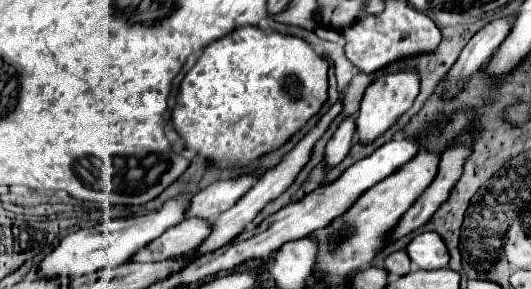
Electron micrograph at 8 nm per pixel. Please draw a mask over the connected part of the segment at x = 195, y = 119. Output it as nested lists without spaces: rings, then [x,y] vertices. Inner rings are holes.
[[[244,25],[244,27],[238,27],[232,33],[224,35],[222,39],[210,43],[202,51],[196,65],[188,71],[188,75],[180,83],[180,95],[176,97],[176,107],[172,109],[172,123],[174,123],[174,129],[178,131],[178,135],[186,141],[186,147],[194,149],[198,155],[204,155],[206,159],[210,159],[212,163],[216,163],[220,167],[240,167],[240,165],[248,165],[248,163],[256,161],[260,155],[270,153],[272,149],[278,149],[284,141],[288,141],[292,133],[296,133],[312,115],[316,115],[320,111],[326,97],[328,97],[328,61],[324,57],[320,57],[310,47],[308,41],[304,41],[302,37],[296,37],[296,35],[286,35],[286,33],[278,33],[278,31],[266,33],[260,27]]]

